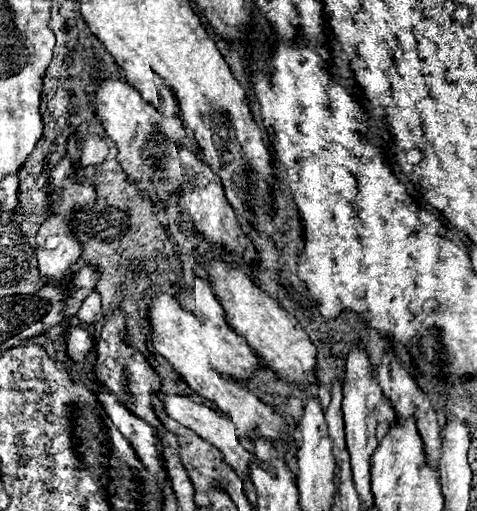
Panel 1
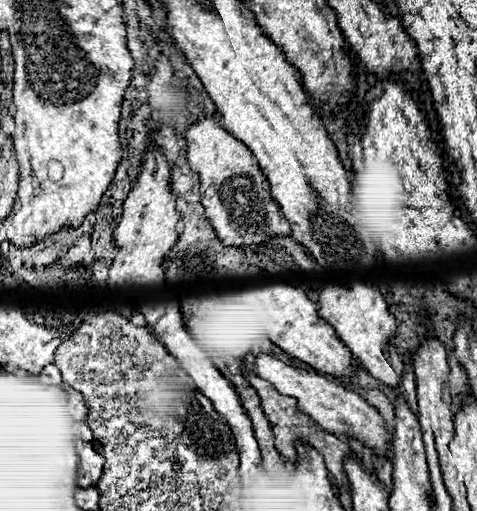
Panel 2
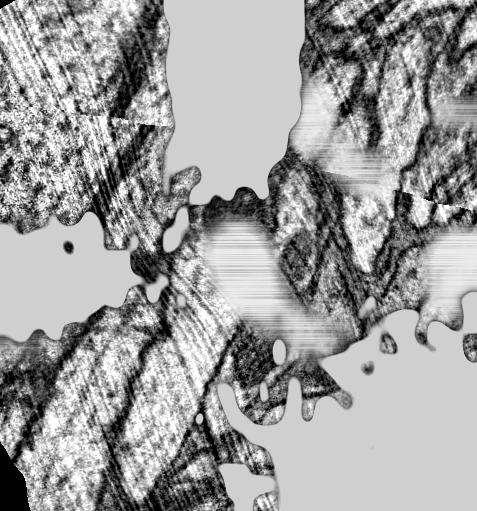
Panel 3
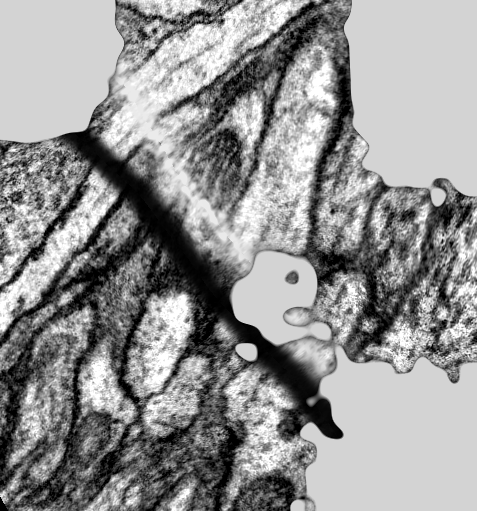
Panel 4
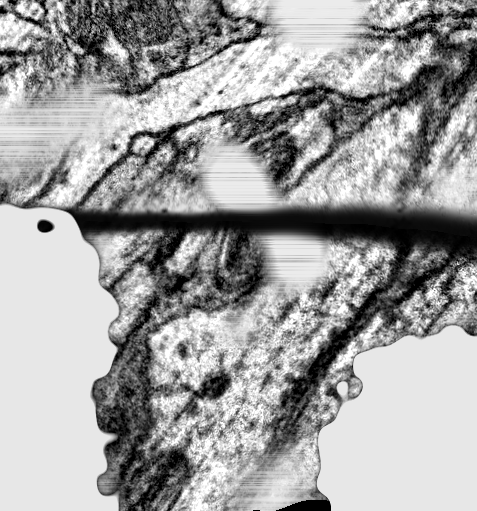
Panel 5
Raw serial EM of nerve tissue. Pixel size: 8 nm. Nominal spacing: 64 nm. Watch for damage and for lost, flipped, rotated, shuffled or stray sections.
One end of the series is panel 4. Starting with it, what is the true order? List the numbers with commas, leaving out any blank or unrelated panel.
4, 5, 3, 2, 1

